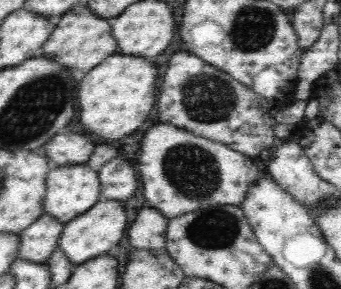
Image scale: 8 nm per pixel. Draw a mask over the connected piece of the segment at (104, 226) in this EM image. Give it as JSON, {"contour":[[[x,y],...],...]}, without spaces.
{"contour":[[[100,198],[86,212],[75,216],[71,221],[65,222],[57,248],[65,254],[72,264],[80,264],[101,254],[107,254],[119,243],[123,237],[127,223],[123,203],[117,200]]]}

